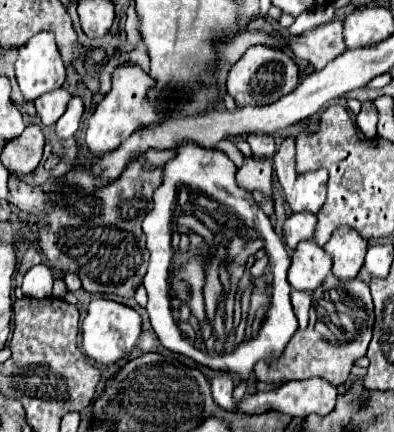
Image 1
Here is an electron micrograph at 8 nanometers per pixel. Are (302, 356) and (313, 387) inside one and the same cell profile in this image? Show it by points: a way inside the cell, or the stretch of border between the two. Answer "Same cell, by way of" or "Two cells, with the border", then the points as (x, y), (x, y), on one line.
Two cells, with the border (277, 387), (292, 380), (307, 380), (308, 378), (315, 377), (328, 380), (332, 386), (336, 387)

